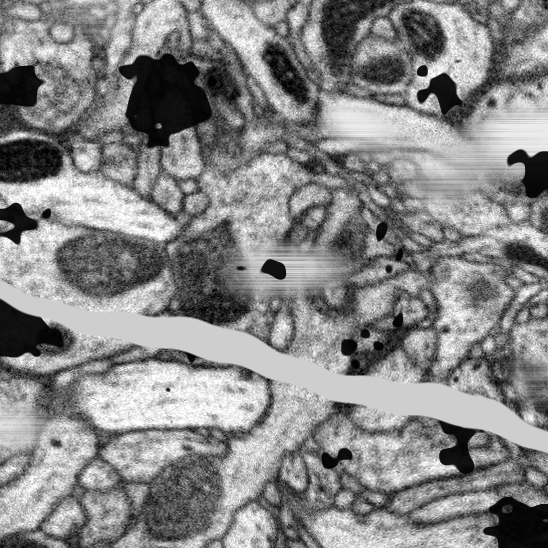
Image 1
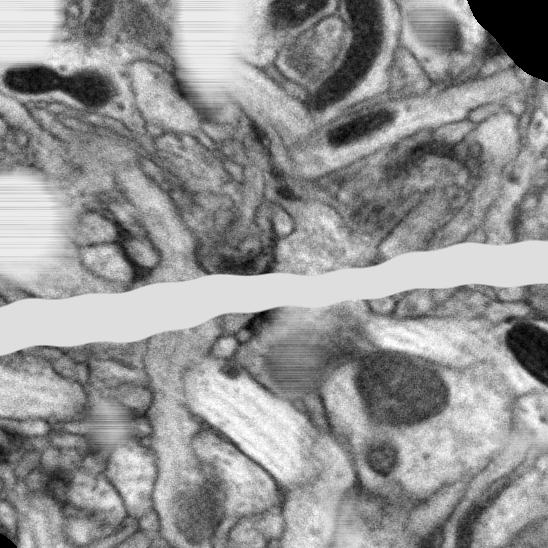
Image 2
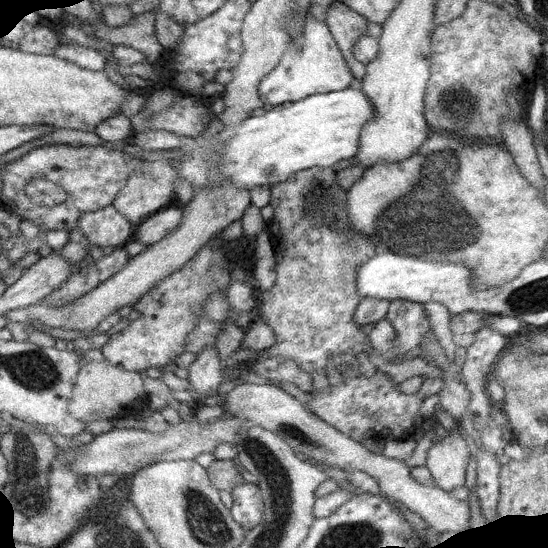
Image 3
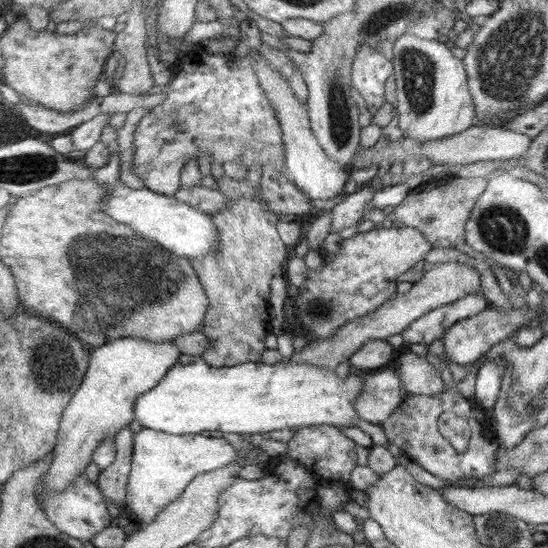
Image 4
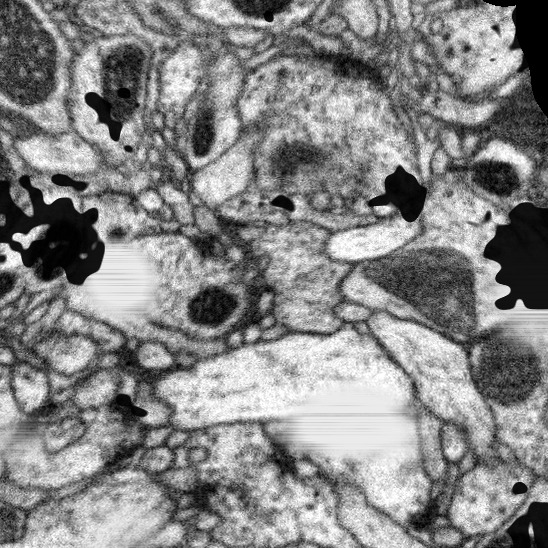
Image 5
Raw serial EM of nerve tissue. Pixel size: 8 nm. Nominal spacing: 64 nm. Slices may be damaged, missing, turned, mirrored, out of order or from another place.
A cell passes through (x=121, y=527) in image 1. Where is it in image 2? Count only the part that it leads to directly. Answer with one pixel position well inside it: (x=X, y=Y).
(x=246, y=535)

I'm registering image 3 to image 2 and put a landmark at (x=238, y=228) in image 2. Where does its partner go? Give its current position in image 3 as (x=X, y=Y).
(x=213, y=303)

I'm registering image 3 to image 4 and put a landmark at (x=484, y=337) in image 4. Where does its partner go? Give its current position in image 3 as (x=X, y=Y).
(x=36, y=276)

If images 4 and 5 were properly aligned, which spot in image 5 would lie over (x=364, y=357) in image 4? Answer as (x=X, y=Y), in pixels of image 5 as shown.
(x=166, y=360)

